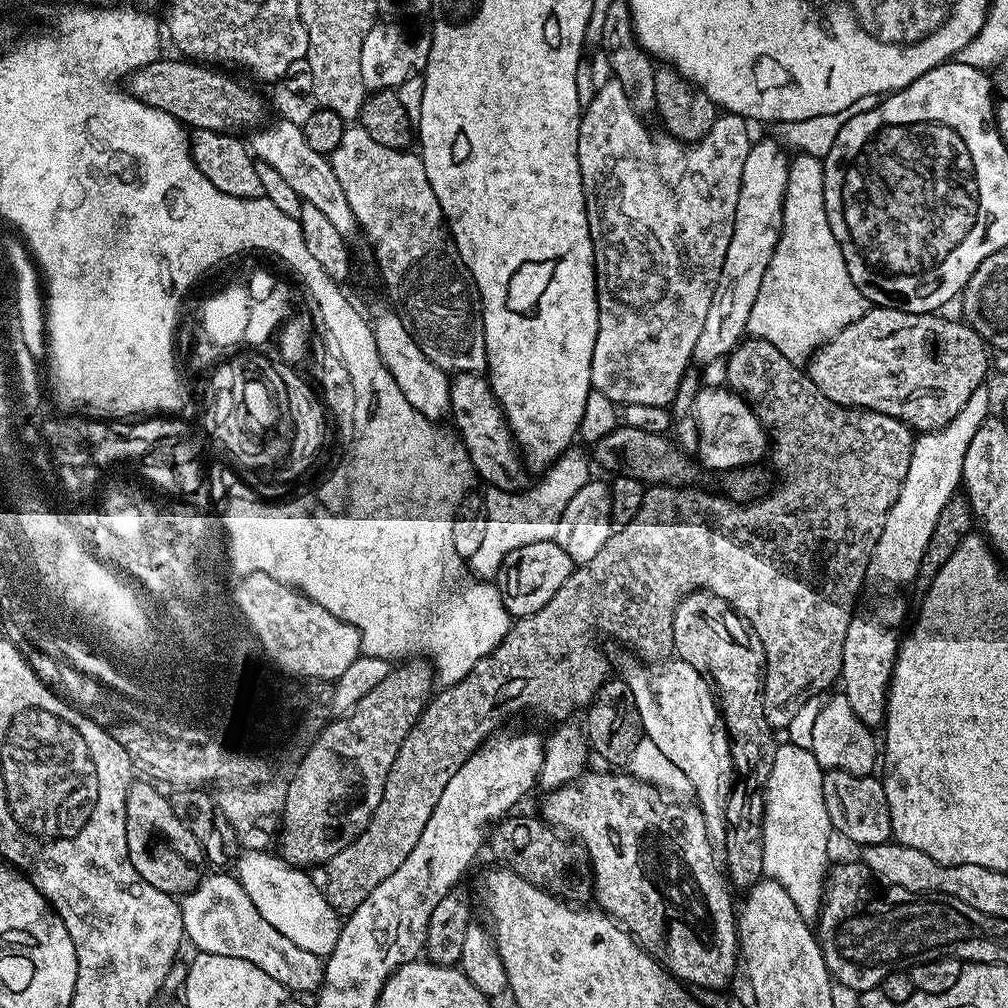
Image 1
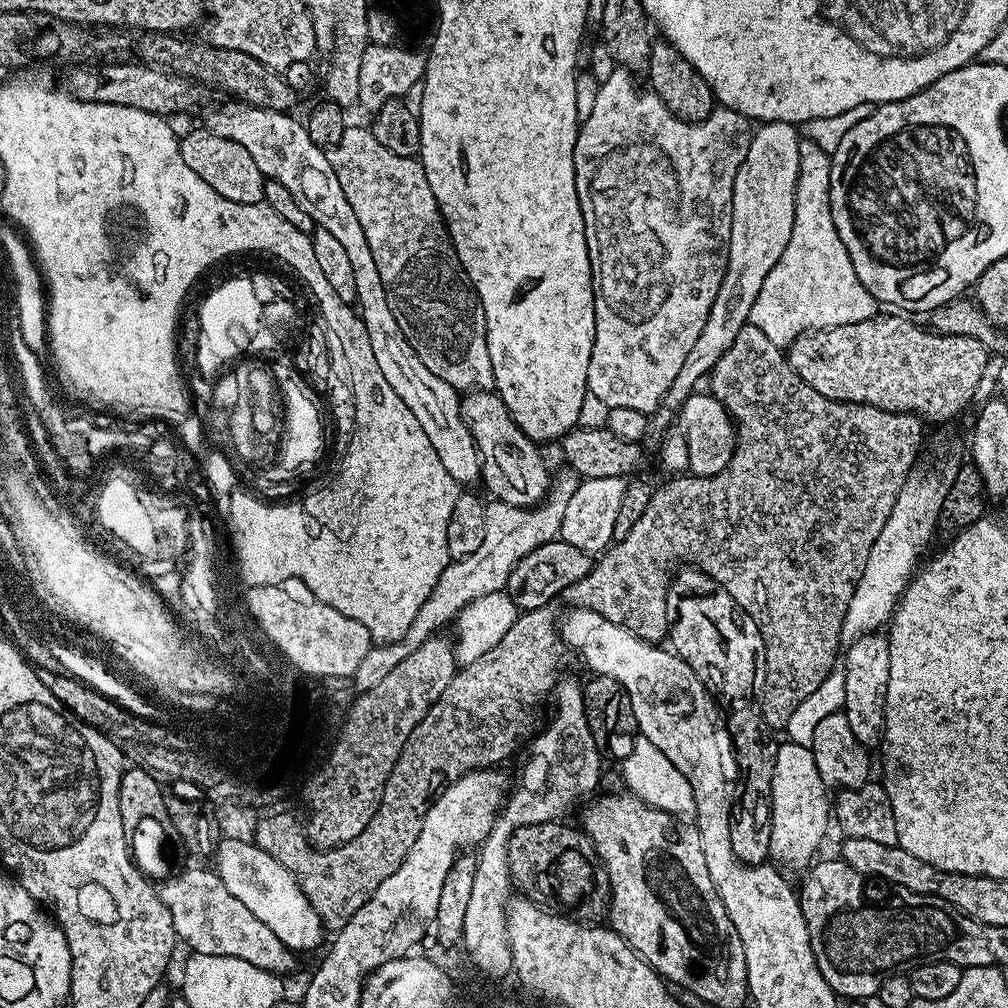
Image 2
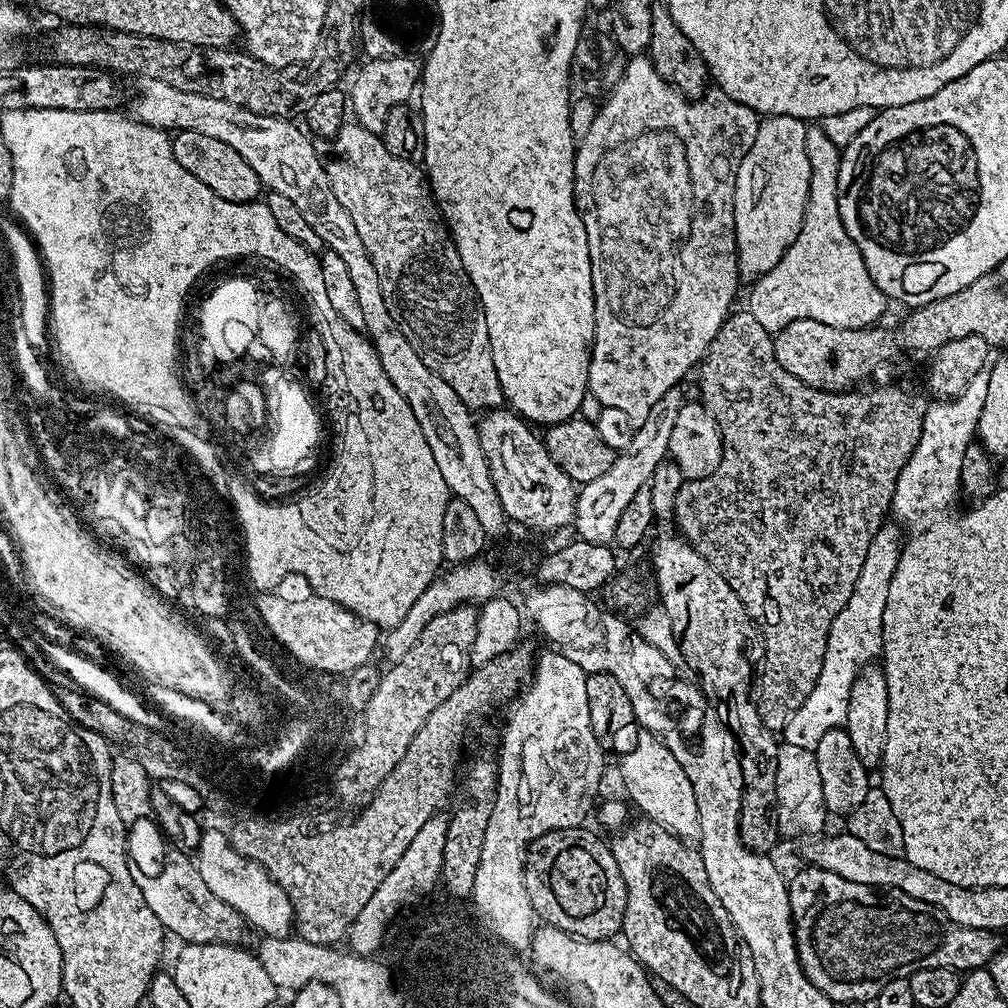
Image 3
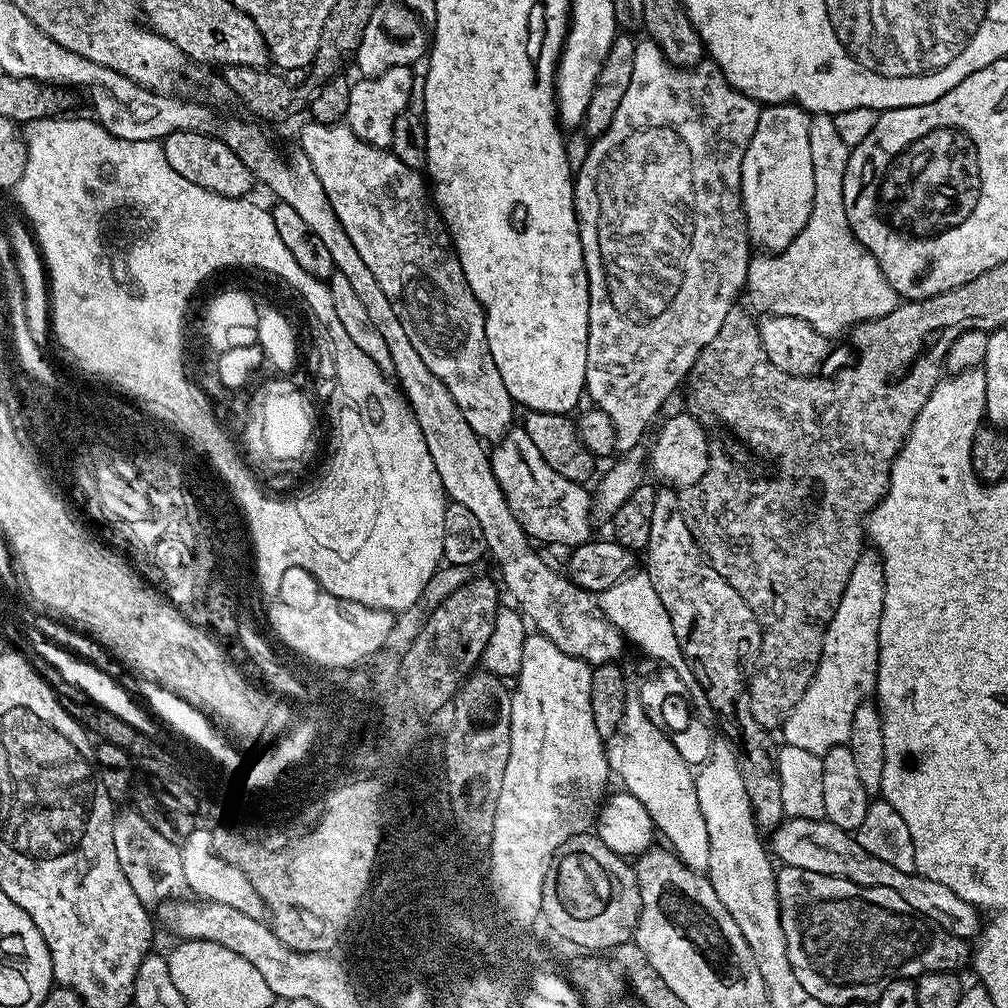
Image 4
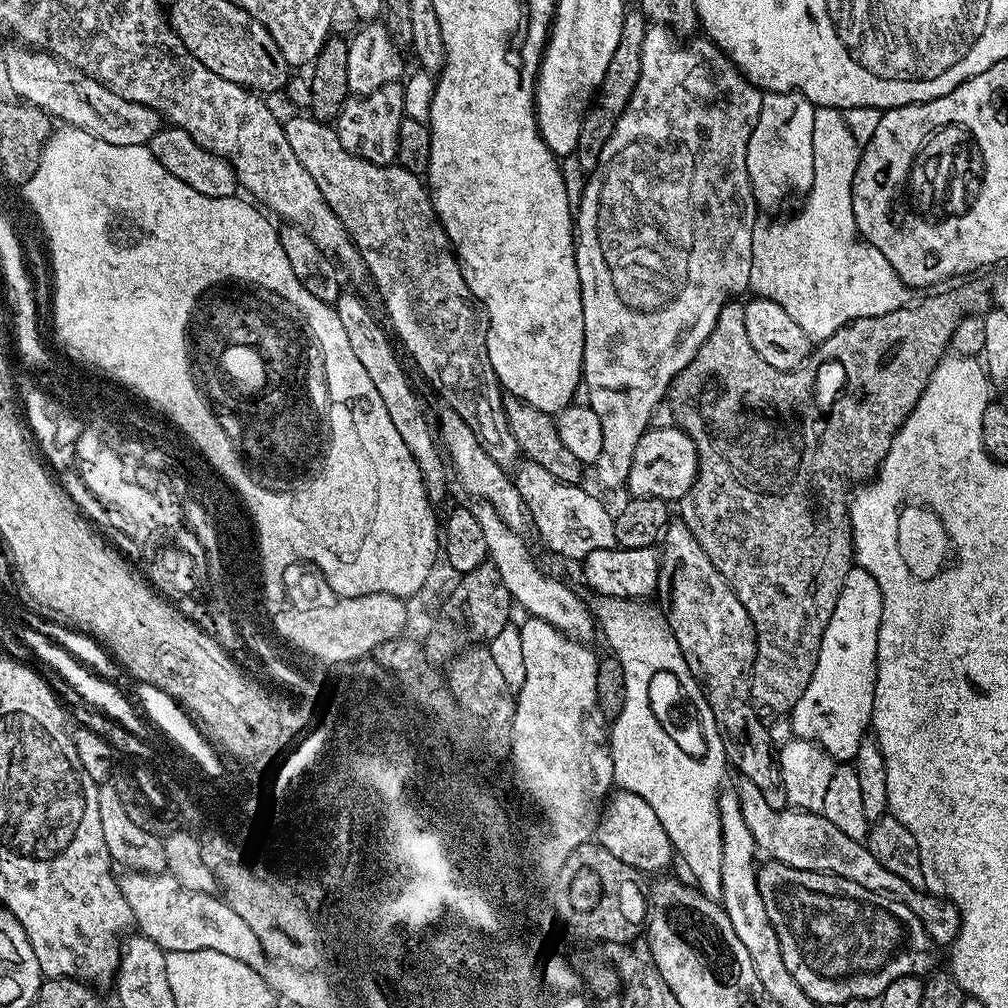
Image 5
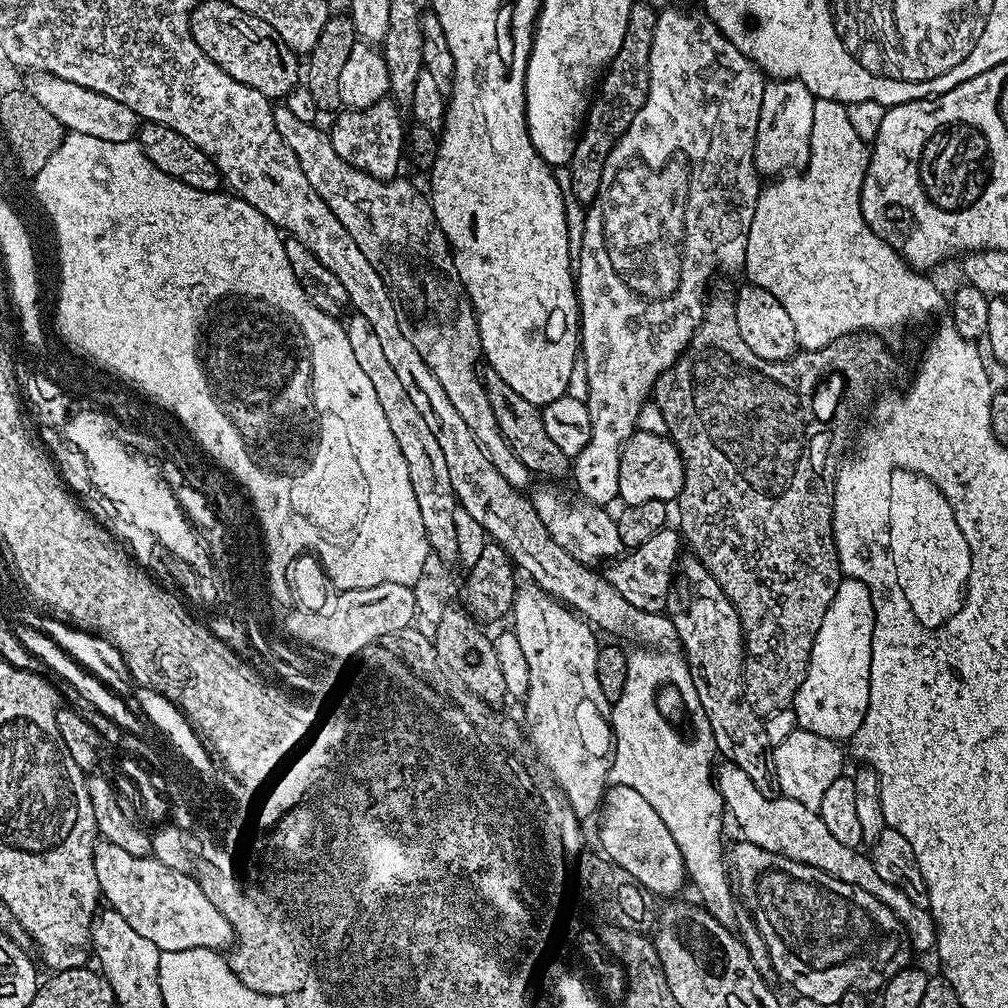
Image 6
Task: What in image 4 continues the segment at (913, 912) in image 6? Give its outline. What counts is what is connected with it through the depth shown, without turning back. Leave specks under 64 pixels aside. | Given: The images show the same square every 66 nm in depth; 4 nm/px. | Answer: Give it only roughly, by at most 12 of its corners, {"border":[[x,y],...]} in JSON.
{"border":[[826,819],[771,833],[781,865],[894,890],[955,936],[975,937],[977,905],[950,886],[866,854]]}

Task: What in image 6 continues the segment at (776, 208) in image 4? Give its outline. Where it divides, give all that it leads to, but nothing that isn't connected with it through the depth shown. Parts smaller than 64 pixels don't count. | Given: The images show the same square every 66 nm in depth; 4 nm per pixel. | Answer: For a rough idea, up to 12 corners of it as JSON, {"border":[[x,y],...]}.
{"border":[[794,79],[763,88],[754,162],[762,176],[805,165],[815,96]]}

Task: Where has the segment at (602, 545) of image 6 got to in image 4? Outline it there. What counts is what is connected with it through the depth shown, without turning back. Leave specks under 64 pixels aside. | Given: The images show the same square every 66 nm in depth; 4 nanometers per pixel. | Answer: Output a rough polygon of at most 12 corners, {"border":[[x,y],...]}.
{"border":[[523,427],[491,449],[528,537],[593,539],[593,497],[562,478]]}

